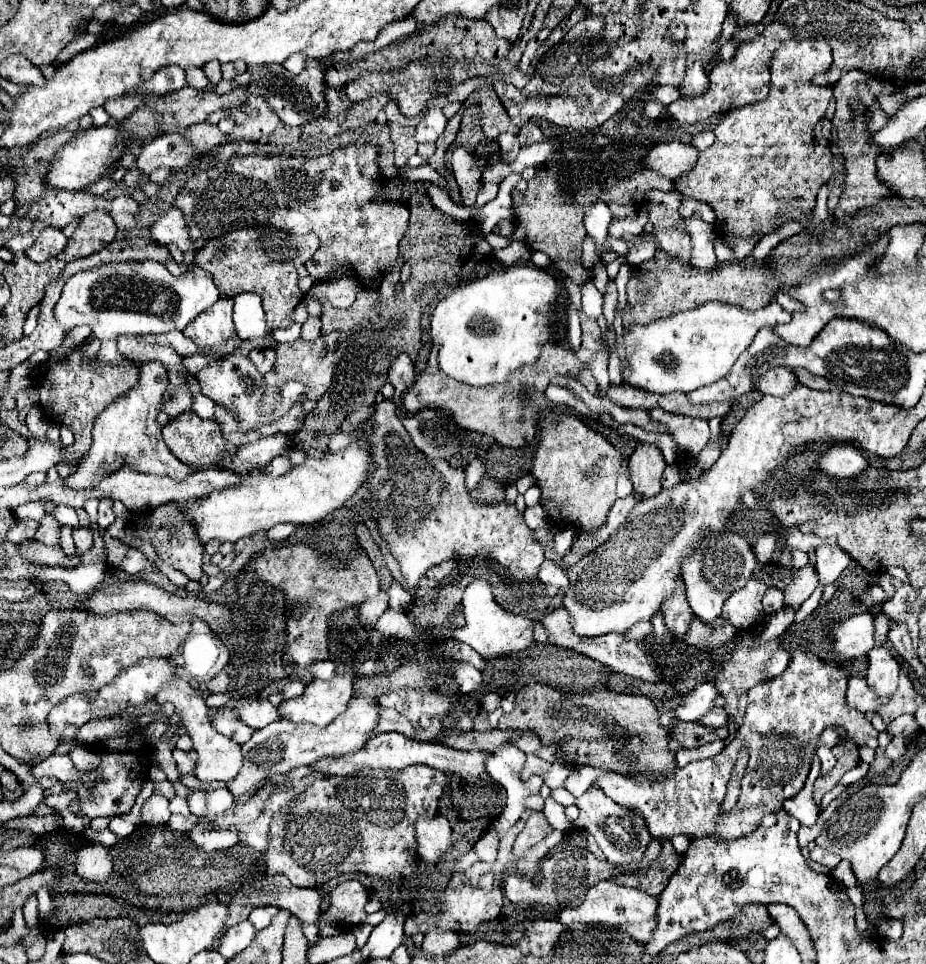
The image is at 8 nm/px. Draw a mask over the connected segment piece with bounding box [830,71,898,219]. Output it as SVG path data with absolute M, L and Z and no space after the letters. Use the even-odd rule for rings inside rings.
M850 71L834 85L836 111L834 111L834 117L832 117L832 137L830 137L830 141L838 145L840 155L844 159L842 195L840 195L840 201L836 205L836 213L834 213L838 219L842 219L846 215L852 215L852 213L856 213L860 209L866 209L866 207L876 207L882 199L894 195L894 191L888 185L884 185L876 175L876 157L884 149L872 143L872 131L868 129L872 113L880 109L878 97L880 95L894 95L894 93L898 93L898 89L892 83L876 79L876 77L872 77L872 75L864 73L864 71ZM860 81L864 81L870 87L870 93L872 93L872 105L870 107L862 103L860 95L856 91Z

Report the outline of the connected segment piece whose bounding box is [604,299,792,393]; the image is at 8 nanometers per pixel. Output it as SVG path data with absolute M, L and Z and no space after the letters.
M774 299L756 311L742 311L738 307L712 301L672 317L652 321L650 325L628 327L624 329L622 337L618 337L614 331L608 331L604 341L608 347L616 347L622 359L626 383L652 393L690 393L722 379L732 369L738 355L750 347L760 327L776 327L788 323L790 319L792 313L784 311Z

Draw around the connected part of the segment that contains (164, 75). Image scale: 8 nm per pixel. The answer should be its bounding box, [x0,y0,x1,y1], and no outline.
[138,65,186,95]

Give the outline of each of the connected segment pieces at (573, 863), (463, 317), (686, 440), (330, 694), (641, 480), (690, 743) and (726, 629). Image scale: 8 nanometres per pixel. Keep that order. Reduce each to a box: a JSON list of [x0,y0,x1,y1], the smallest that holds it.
[[504,841,614,907],[430,265,560,385],[648,409,710,455],[278,669,352,727],[628,443,666,499],[670,719,728,747],[684,619,736,649]]

